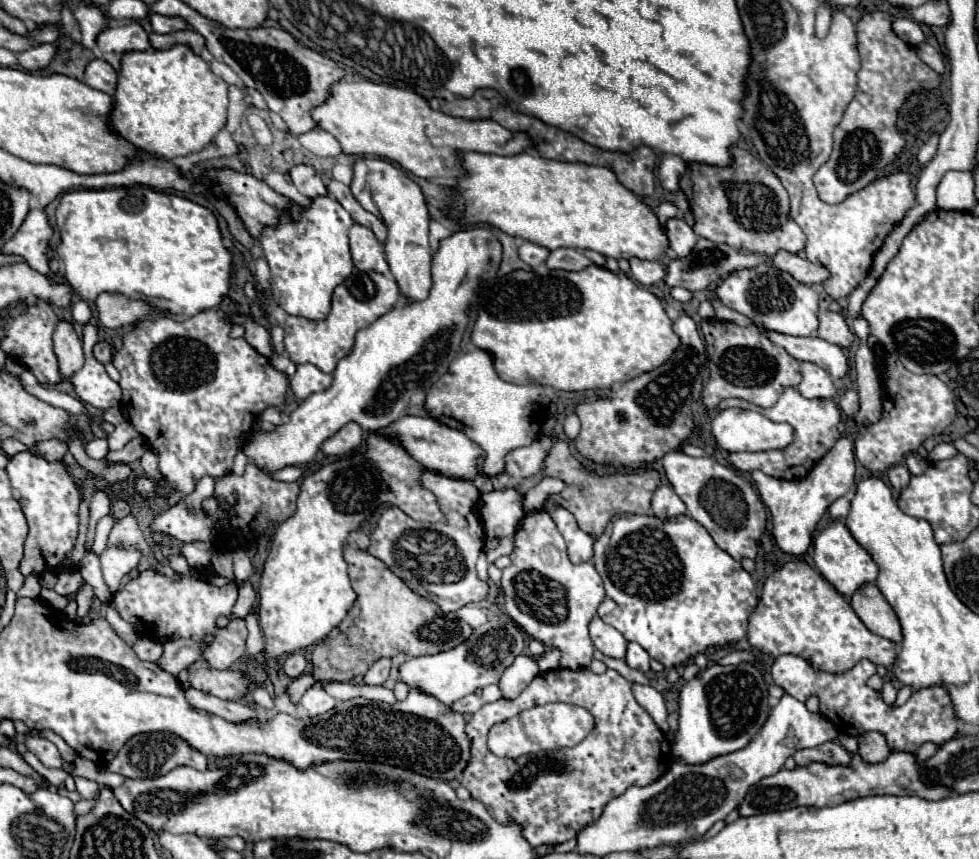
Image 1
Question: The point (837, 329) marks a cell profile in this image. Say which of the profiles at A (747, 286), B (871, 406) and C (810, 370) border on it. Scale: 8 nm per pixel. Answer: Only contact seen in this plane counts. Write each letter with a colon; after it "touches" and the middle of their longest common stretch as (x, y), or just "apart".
A: touches (818, 322)
B: touches (853, 330)
C: apart

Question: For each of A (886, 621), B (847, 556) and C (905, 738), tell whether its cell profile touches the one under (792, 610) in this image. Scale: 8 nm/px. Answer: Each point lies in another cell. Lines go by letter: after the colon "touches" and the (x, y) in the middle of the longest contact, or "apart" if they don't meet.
A: touches (867, 627)
B: touches (830, 583)
C: touches (822, 669)

